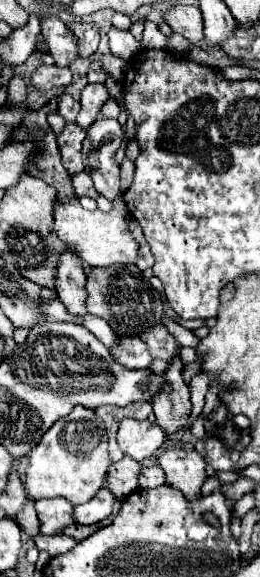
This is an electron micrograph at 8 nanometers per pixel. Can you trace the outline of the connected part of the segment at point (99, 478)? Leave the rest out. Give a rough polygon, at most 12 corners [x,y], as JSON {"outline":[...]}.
{"outline":[[74,407],[28,453],[34,501],[80,505],[105,485],[104,421]]}

